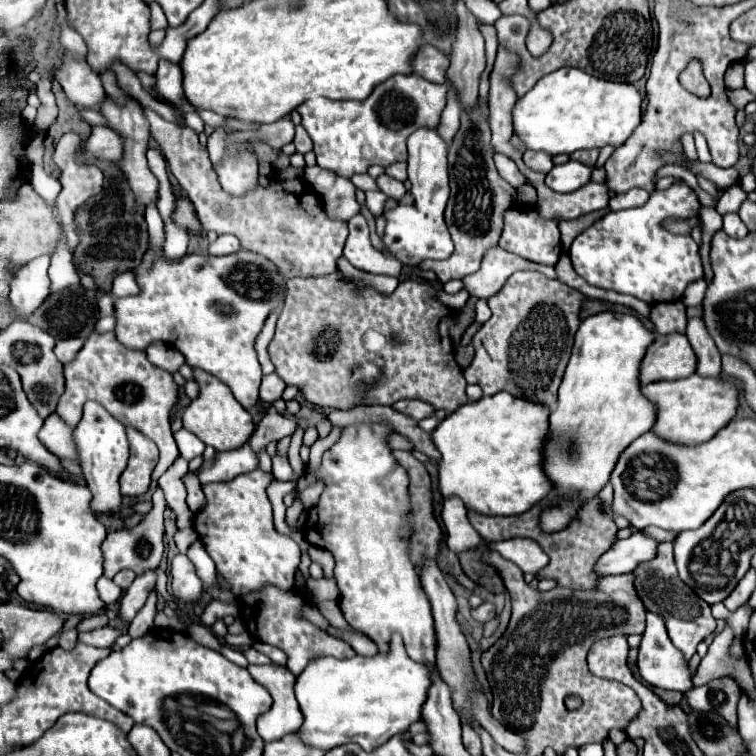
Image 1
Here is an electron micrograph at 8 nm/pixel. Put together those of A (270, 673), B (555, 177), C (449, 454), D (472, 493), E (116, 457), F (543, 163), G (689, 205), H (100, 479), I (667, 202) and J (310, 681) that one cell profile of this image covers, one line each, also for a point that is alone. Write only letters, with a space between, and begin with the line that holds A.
A
B
C D
E H
F
G I
J

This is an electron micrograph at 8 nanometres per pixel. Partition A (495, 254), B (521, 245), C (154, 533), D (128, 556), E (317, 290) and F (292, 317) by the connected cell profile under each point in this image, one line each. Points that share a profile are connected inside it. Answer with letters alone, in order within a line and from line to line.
A
B
C D
E F

